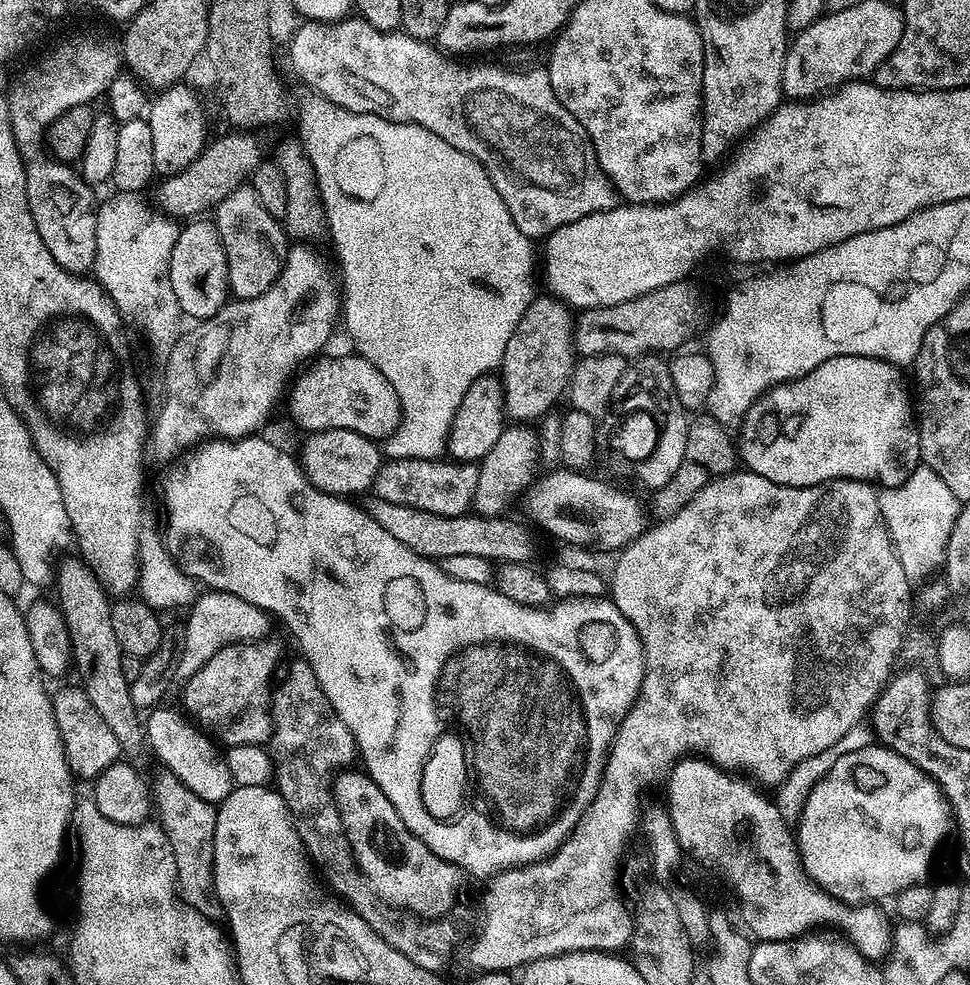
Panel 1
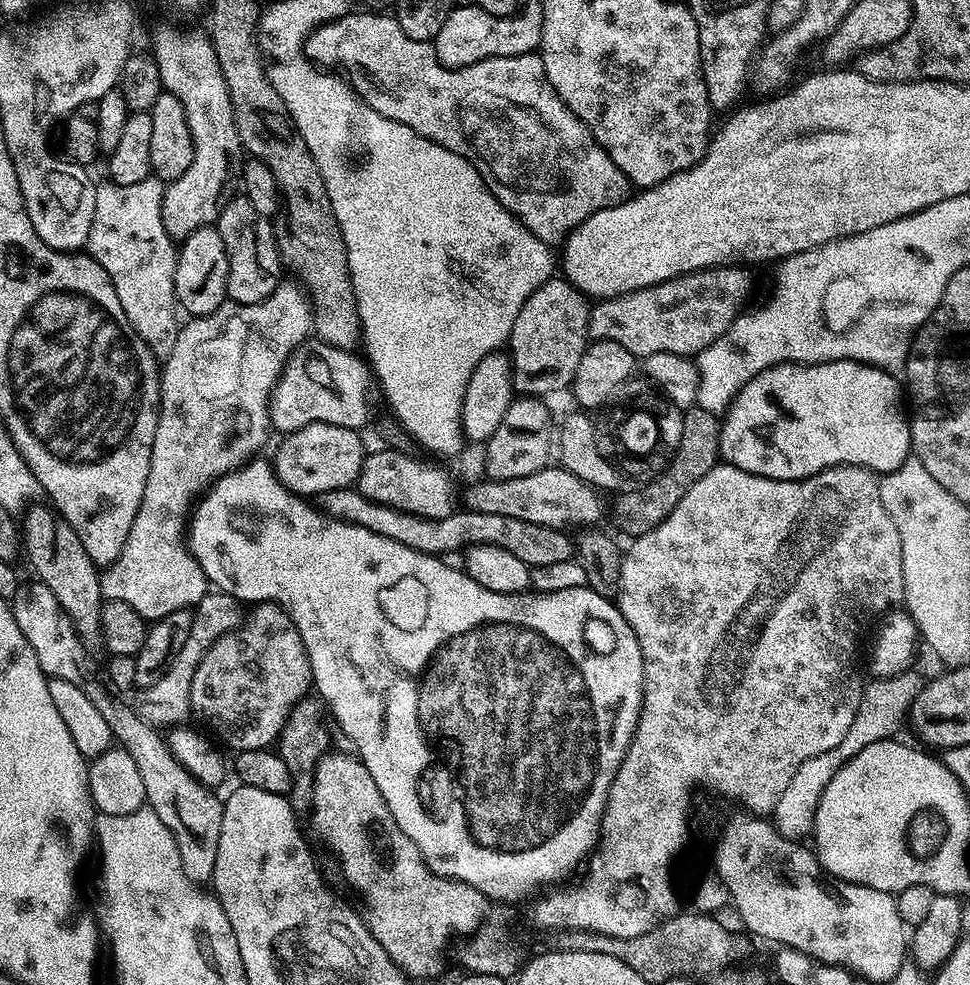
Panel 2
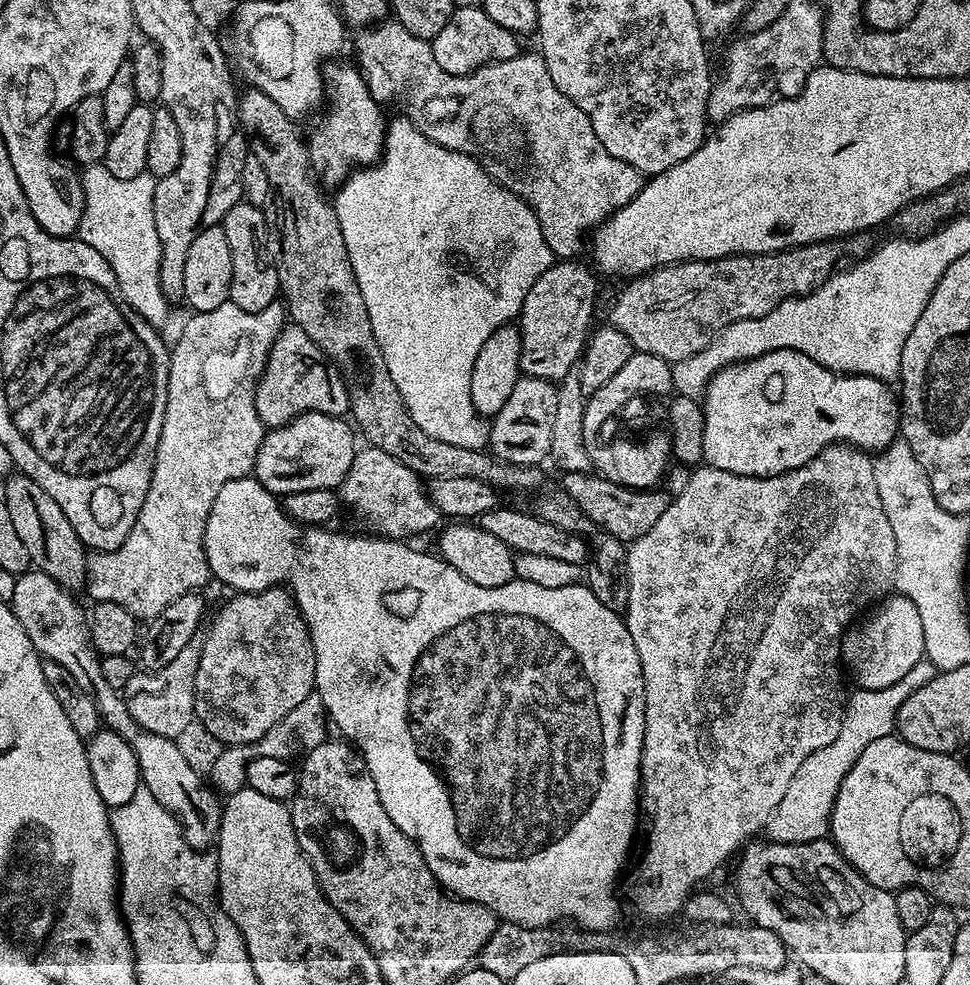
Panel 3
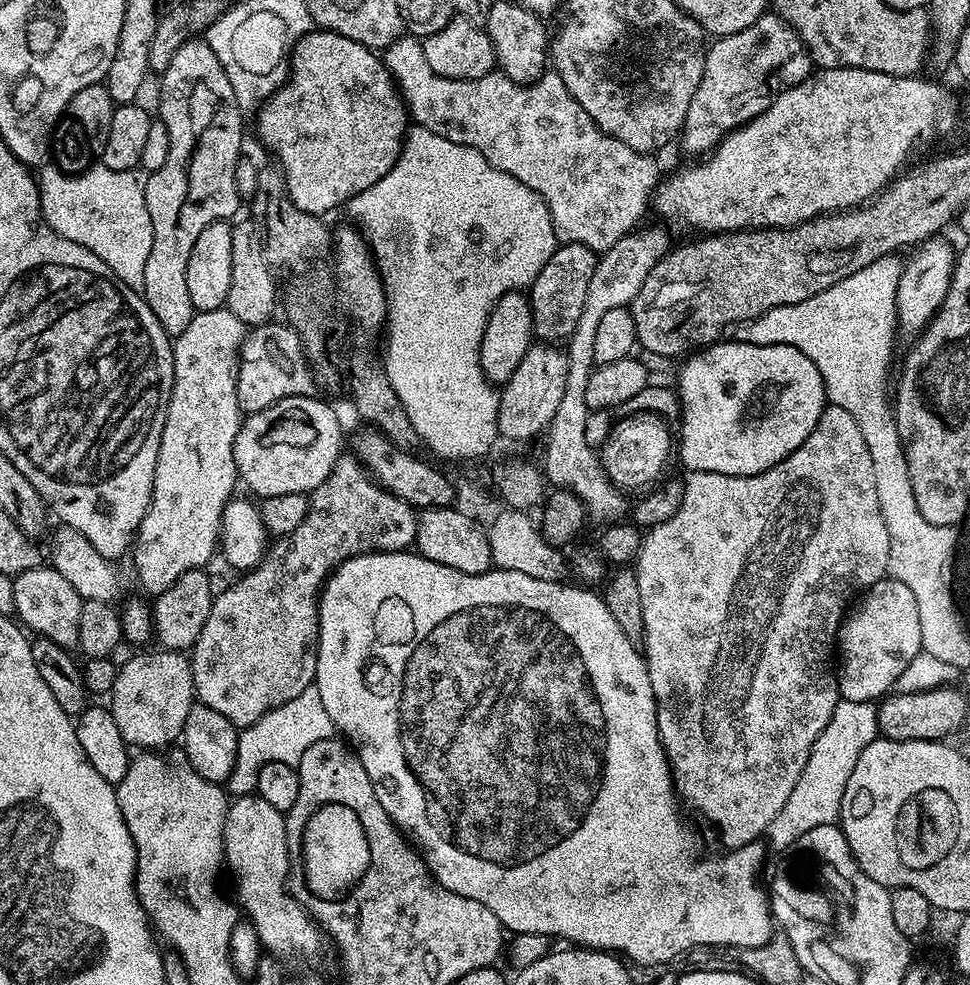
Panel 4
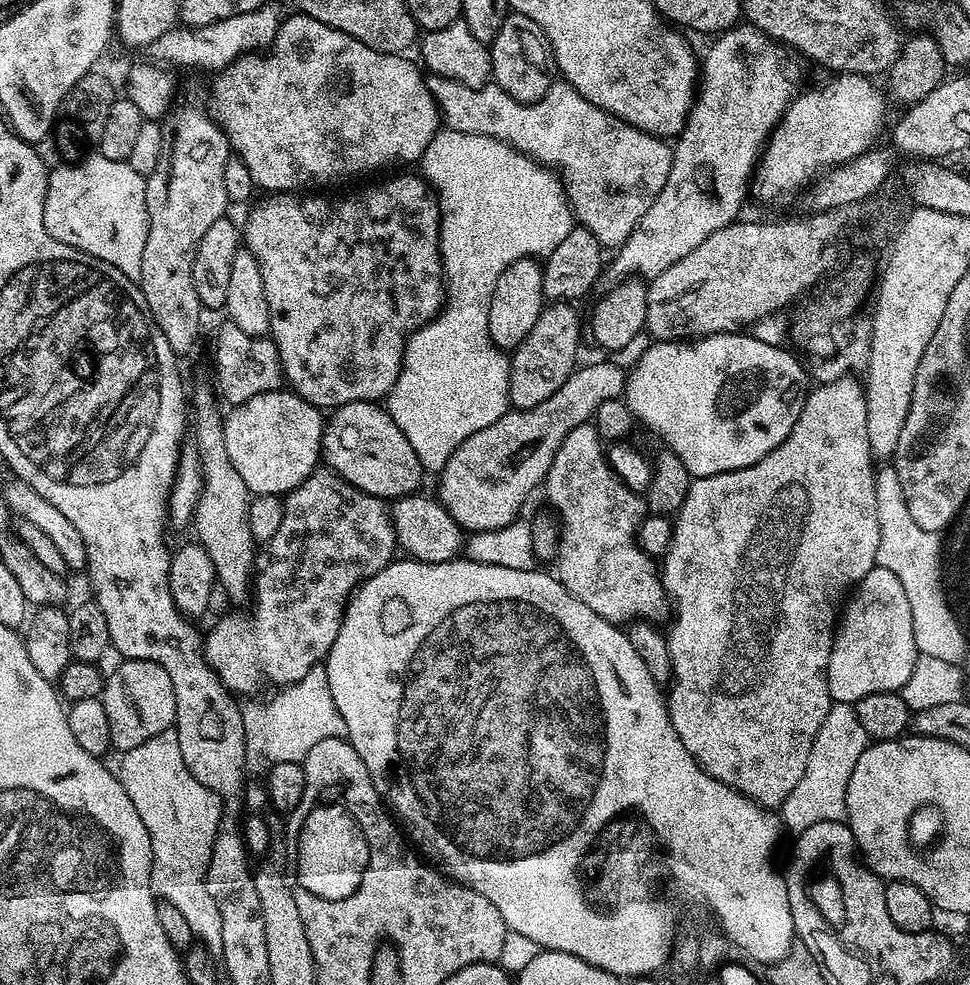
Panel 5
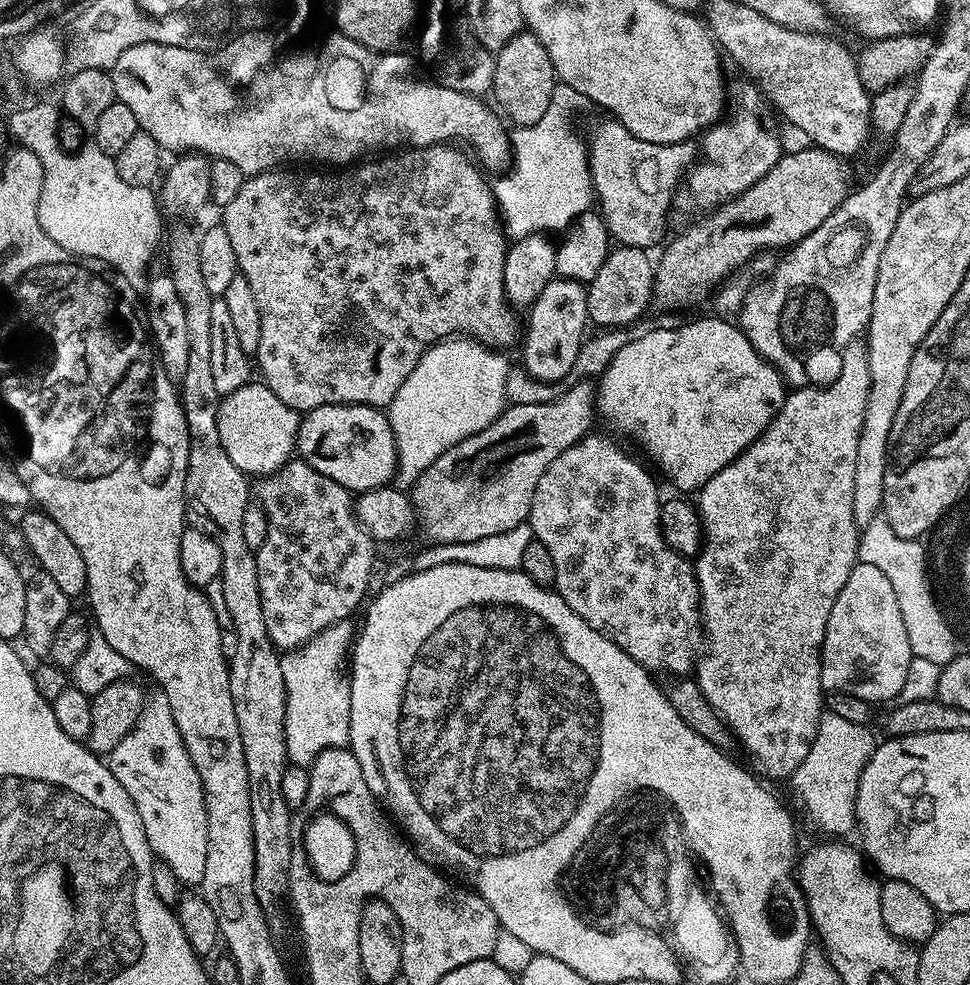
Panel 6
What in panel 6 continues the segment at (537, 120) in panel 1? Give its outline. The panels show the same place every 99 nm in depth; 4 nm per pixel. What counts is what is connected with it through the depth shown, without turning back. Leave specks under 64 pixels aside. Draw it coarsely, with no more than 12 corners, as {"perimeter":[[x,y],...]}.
{"perimeter":[[617,120],[587,137],[598,211],[617,245],[664,236],[695,143],[642,142]]}

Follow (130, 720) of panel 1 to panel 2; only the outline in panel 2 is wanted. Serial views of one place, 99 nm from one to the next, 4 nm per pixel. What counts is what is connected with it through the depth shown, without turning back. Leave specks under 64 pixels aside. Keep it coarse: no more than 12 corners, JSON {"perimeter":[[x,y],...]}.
{"perimeter":[[42,508],[22,526],[35,579],[85,649],[104,638],[101,569]]}

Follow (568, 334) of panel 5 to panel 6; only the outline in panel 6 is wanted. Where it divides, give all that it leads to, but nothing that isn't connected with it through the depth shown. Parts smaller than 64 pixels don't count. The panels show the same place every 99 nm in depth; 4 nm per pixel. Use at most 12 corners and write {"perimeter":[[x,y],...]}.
{"perimeter":[[553,277],[531,304],[523,371],[567,379],[590,322],[587,287]]}

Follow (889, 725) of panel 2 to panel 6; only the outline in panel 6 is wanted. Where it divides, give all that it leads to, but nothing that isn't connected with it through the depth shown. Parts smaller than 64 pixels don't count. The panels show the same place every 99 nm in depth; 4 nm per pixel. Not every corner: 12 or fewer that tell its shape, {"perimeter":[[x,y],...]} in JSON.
{"perimeter":[[825,711],[790,777],[832,838],[857,831],[862,770],[878,740]]}

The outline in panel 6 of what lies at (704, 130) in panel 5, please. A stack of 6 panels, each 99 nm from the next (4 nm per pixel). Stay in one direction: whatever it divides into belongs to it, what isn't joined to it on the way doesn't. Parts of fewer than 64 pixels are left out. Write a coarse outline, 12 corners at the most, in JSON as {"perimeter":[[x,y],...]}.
{"perimeter":[[748,82],[703,133],[686,176],[694,207],[719,208],[766,178],[780,140]]}

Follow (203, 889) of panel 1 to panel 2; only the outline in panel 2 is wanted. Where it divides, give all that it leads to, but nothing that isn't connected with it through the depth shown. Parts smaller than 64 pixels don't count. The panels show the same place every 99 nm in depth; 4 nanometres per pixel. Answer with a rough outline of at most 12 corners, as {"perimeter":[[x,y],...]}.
{"perimeter":[[100,685],[83,689],[138,765],[147,807],[207,885],[224,800],[199,784],[167,739]]}

